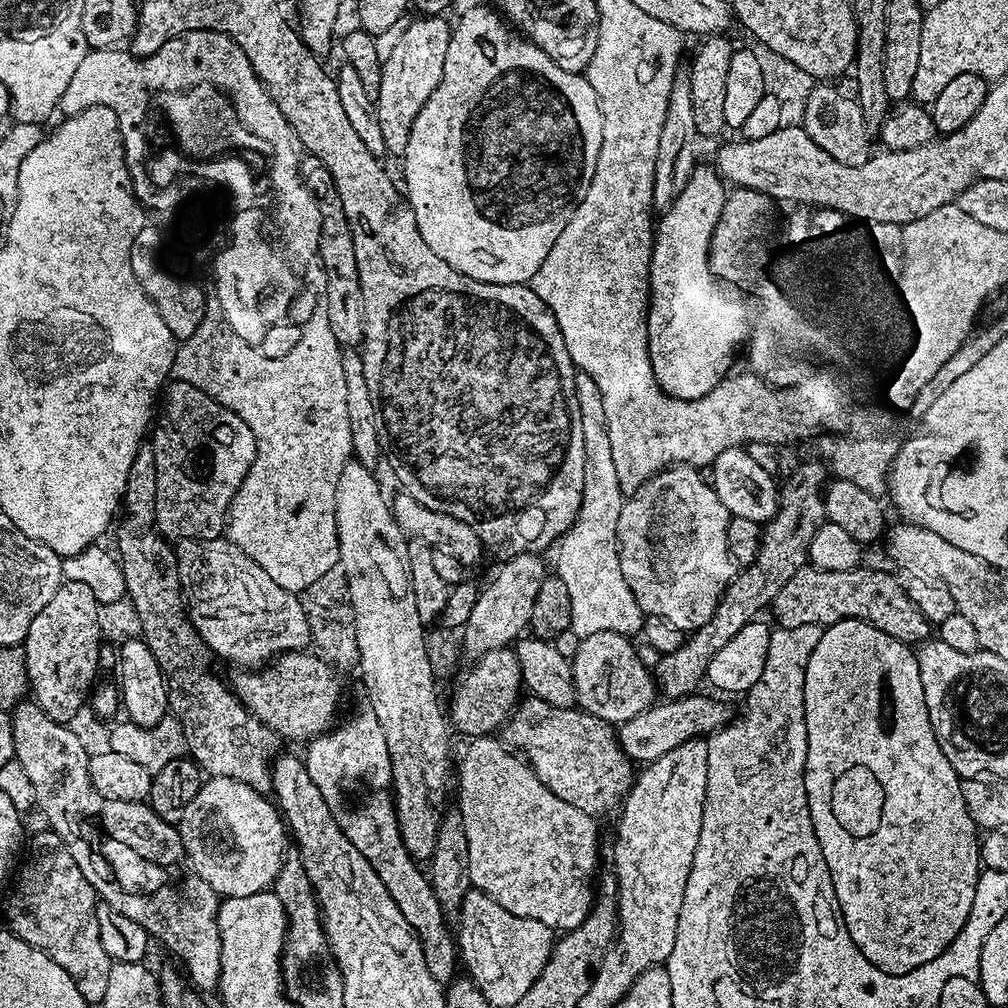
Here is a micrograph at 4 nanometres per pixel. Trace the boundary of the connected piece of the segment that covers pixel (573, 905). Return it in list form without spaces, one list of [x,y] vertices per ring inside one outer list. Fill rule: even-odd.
[[[489,734],[475,737],[469,744],[472,745],[465,750],[464,757],[461,760],[459,757],[458,760],[458,788],[460,784],[458,811],[462,814],[462,822],[466,830],[466,846],[470,854],[468,874],[472,888],[477,892],[484,892],[490,898],[494,898],[494,902],[498,902],[498,906],[510,910],[510,914],[514,914],[518,918],[534,918],[538,922],[550,926],[557,933],[563,934],[582,926],[584,919],[592,914],[592,905],[594,903],[594,884],[592,888],[592,879],[595,878],[596,867],[600,864],[600,832],[596,829],[597,821],[552,793],[550,789],[539,781],[538,775],[536,775],[535,770],[533,770],[525,757],[509,748],[502,739]]]

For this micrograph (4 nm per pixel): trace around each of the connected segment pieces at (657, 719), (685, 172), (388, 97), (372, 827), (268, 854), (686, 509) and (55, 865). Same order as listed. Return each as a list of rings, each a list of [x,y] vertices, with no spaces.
[[[700,695],[684,696],[680,700],[665,699],[619,725],[618,737],[621,750],[637,765],[647,766],[652,761],[662,758],[662,754],[670,754],[674,746],[682,746],[682,742],[707,738],[713,732],[719,732],[733,719],[731,706],[723,704],[720,700],[711,700],[708,696]]]
[[[677,78],[670,90],[666,122],[662,122],[662,138],[658,138],[658,154],[654,158],[653,209],[666,210],[678,198],[678,194],[686,190],[686,182],[690,182],[692,171],[698,167],[696,151],[700,143],[700,131],[698,126],[694,126],[694,101],[690,99],[690,82],[687,78]]]
[[[421,15],[409,23],[408,29],[391,42],[392,49],[386,52],[380,69],[380,89],[374,97],[378,127],[382,129],[382,138],[386,142],[387,155],[403,157],[406,142],[410,142],[410,130],[414,118],[426,106],[430,94],[442,82],[442,70],[446,66],[446,50],[450,50],[450,38],[453,25],[447,24],[443,15]]]
[[[371,710],[356,712],[345,724],[337,723],[323,736],[316,737],[307,748],[306,763],[310,778],[314,778],[314,786],[322,790],[322,798],[326,798],[328,805],[335,810],[340,829],[350,842],[354,842],[354,846],[358,846],[362,858],[374,866],[374,874],[378,874],[378,878],[382,878],[382,886],[390,890],[390,898],[394,898],[402,918],[406,918],[408,925],[416,931],[430,974],[441,982],[451,981],[457,975],[458,944],[453,929],[452,932],[448,929],[450,924],[444,911],[438,906],[431,879],[416,869],[419,868],[417,861],[412,859],[402,842],[393,797],[387,791],[372,792],[365,798],[364,804],[340,808],[344,804],[344,784],[361,780],[368,788],[387,789],[391,785],[392,763],[386,750],[386,734],[382,732],[378,718]]]
[[[213,776],[200,785],[198,794],[186,806],[178,825],[184,843],[184,855],[192,871],[206,881],[221,897],[245,896],[271,889],[286,859],[286,821],[277,805],[265,793],[258,792],[246,782],[234,778]]]
[[[674,464],[650,477],[625,499],[616,531],[622,574],[641,612],[657,620],[665,620],[685,634],[691,634],[710,622],[710,614],[714,614],[728,584],[738,575],[738,565],[732,560],[728,549],[728,511],[705,473],[703,476],[700,472],[703,471],[691,464]]]
[[[51,830],[38,833],[31,837],[33,852],[24,860],[24,865],[19,865],[18,875],[15,877],[16,889],[8,896],[8,924],[7,931],[17,936],[22,942],[34,946],[45,952],[78,986],[78,994],[90,1006],[103,1005],[106,998],[106,989],[110,983],[110,970],[113,961],[110,954],[102,946],[102,937],[98,935],[98,914],[96,906],[98,897],[94,886],[86,882],[86,874],[78,870],[78,862],[70,858],[70,854],[64,848],[64,839],[57,832]]]

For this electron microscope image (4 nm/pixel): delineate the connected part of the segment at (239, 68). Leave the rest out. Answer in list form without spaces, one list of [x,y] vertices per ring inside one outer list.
[[[194,30],[167,40],[158,51],[149,56],[144,52],[120,51],[124,50],[119,47],[89,50],[86,58],[82,58],[78,70],[74,70],[74,78],[70,78],[70,86],[66,86],[66,94],[62,94],[59,111],[64,112],[65,117],[76,116],[82,109],[99,104],[114,110],[124,143],[124,157],[141,204],[147,206],[155,194],[147,171],[150,151],[148,152],[144,119],[148,116],[148,103],[153,103],[154,93],[160,84],[172,84],[172,80],[176,80],[176,84],[188,84],[188,80],[196,80],[196,76],[212,76],[216,84],[224,84],[224,88],[236,88],[236,100],[252,100],[252,108],[256,108],[248,124],[256,124],[256,128],[260,128],[260,132],[264,132],[264,136],[276,144],[276,155],[270,158],[270,169],[275,173],[276,191],[273,197],[276,202],[276,220],[280,223],[280,236],[284,239],[283,251],[298,269],[303,283],[312,284],[313,290],[320,292],[316,309],[313,310],[300,341],[285,356],[263,356],[259,347],[246,343],[231,328],[219,328],[211,318],[205,318],[194,334],[177,347],[172,376],[190,386],[198,386],[198,390],[210,394],[214,402],[226,406],[226,410],[238,414],[238,418],[250,426],[256,439],[256,457],[228,508],[226,536],[238,546],[238,550],[254,558],[254,562],[258,562],[258,566],[262,566],[262,570],[266,570],[266,574],[270,574],[278,586],[300,593],[321,578],[330,566],[340,562],[340,543],[336,533],[336,487],[342,470],[354,456],[349,411],[346,410],[347,388],[342,368],[342,345],[334,338],[334,330],[330,330],[330,298],[324,294],[328,291],[328,275],[324,272],[324,263],[320,257],[320,235],[324,229],[326,212],[323,207],[320,209],[315,194],[304,185],[304,176],[300,173],[302,149],[298,134],[294,134],[294,126],[286,122],[282,110],[278,110],[274,98],[270,98],[264,89],[264,83],[254,74],[250,58],[242,54],[242,50],[229,36],[223,36],[221,32]]]

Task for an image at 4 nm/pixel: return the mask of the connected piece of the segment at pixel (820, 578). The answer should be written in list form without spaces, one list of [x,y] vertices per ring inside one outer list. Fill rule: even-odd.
[[[806,566],[778,590],[778,598],[770,606],[781,628],[797,628],[818,624],[827,626],[843,620],[864,620],[870,626],[898,638],[909,646],[919,646],[933,635],[933,625],[910,602],[899,579],[880,568],[851,568],[850,570],[826,570]]]

